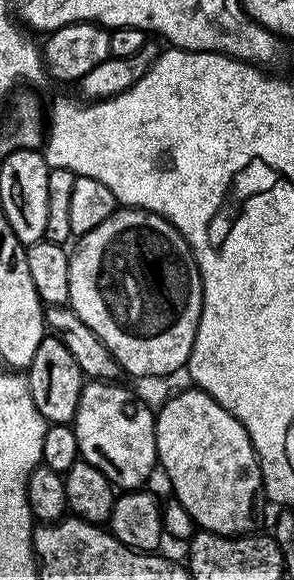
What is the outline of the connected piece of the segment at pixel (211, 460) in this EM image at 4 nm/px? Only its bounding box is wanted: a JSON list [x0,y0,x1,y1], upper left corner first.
[154,388,264,536]

